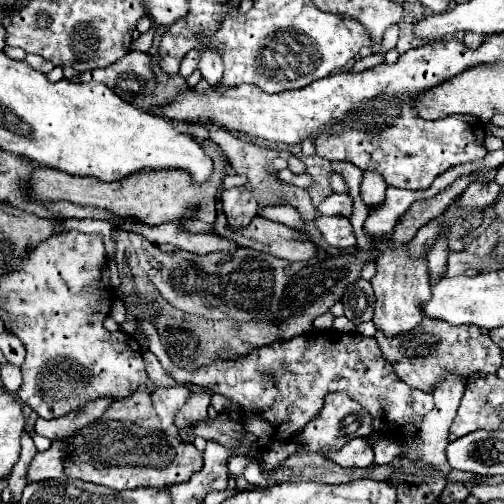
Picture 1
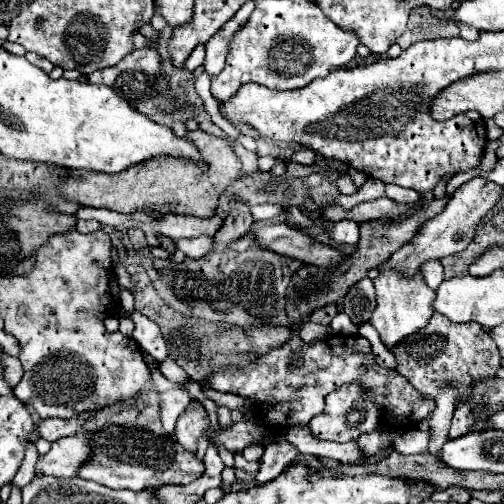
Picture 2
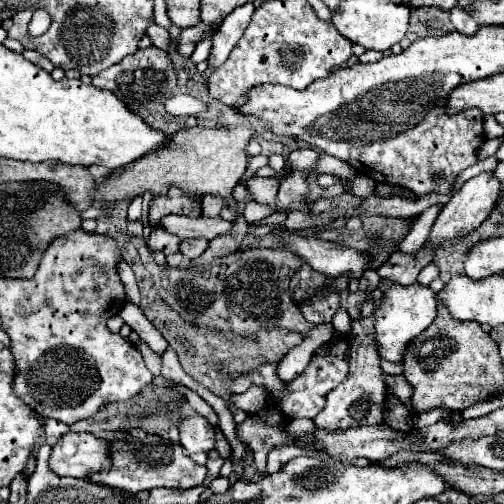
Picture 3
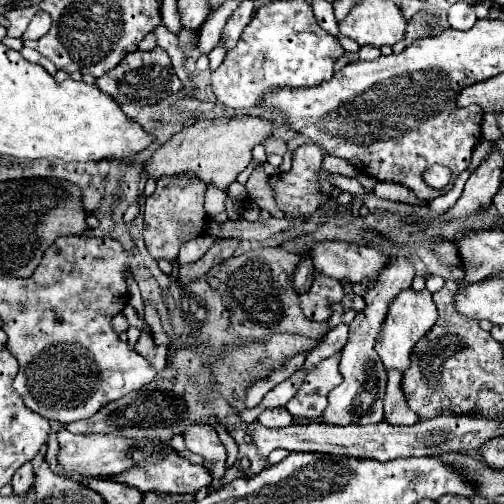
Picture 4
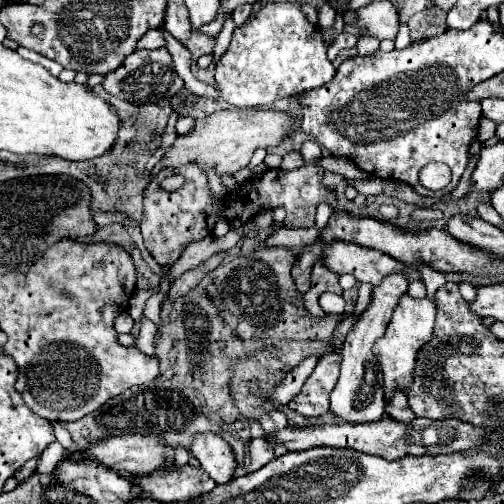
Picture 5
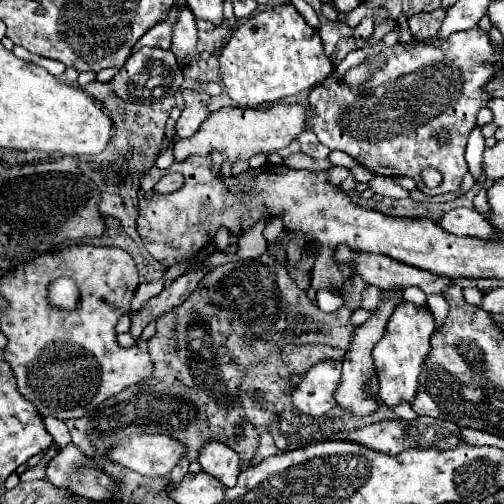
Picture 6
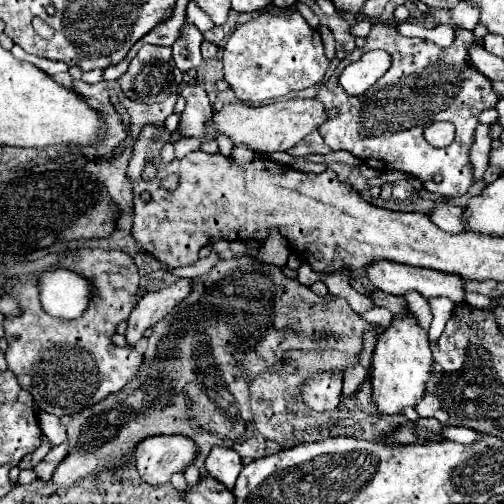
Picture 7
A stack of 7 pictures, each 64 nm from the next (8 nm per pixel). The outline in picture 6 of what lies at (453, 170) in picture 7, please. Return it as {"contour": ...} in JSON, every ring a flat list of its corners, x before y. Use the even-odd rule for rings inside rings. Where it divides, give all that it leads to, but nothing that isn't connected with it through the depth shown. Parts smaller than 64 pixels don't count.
{"contour":[[480,28,454,32,444,42,436,40,436,38,396,42,394,46,386,46,382,40,378,40,376,44,366,42,364,48,350,52,334,68,332,76,328,76,328,80,324,80,324,84,316,86,312,90,312,94,308,96,308,104,312,104,312,108,316,108,316,116,312,116,308,120,308,130,312,130,324,146,328,146,330,150,342,150,342,152,350,154,352,158,356,158,362,166,366,166,374,174,380,174,380,176,410,176,410,178,416,180,418,190,422,190,428,196,458,192,460,184,462,184,462,178,468,172,468,166,466,166,466,160,464,160,468,134,476,126,478,110,482,106,486,106,488,100,492,100,492,96,488,96,488,92,484,92,484,86,496,74,494,66,502,66,502,56,494,50,494,46,490,44,488,34,482,32],[378,52,388,56,384,70,376,72,372,76,372,80,368,80,360,88,348,88,346,84,342,84,342,76,348,72,348,68,358,66,368,56,378,54],[444,128,450,132,452,138,450,138,448,144,440,146,436,142,434,134,438,130,444,130],[424,168,434,168,434,170,442,172,442,176,444,176,442,184,436,186,436,188,428,188,422,182,422,176,420,176]]}

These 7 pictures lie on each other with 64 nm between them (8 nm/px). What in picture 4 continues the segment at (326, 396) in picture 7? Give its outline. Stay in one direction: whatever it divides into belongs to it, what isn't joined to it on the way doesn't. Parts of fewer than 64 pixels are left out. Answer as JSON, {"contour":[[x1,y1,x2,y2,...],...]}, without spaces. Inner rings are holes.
{"contour":[[340,352,330,358,324,358,314,370,308,372,298,394,286,404,286,410,292,416,318,418,324,412,328,404,326,400,328,392,340,384,338,362,340,362]]}

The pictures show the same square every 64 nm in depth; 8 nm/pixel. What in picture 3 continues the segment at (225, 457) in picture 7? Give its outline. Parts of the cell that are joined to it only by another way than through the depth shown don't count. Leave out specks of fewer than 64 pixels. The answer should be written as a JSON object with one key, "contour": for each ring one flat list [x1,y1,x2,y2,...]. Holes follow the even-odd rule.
{"contour":[[200,414,188,416,180,424,180,444,186,452,216,452,214,428]]}

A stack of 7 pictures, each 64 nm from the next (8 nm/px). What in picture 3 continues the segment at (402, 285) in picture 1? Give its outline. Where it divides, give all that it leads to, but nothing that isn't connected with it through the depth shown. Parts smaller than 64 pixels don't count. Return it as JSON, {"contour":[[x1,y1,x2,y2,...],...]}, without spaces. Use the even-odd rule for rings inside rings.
{"contour":[[388,282,388,288,382,290,384,290,384,298,380,310,376,312,376,324,374,324,378,352,384,360,402,364,404,348,408,346,408,342,414,340,420,332,424,332,436,318,436,294,428,286,420,286,418,282,410,286,398,286]]}

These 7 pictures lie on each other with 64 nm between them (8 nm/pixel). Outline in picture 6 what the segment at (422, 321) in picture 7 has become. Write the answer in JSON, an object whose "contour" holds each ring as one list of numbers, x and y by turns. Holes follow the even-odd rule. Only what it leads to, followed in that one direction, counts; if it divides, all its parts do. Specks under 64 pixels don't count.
{"contour":[[416,286,404,290,402,298,404,298,406,302,412,302,412,304,418,306,418,308,424,308,424,306,426,306,426,296,424,296,424,294,420,292,420,288,416,288]]}

